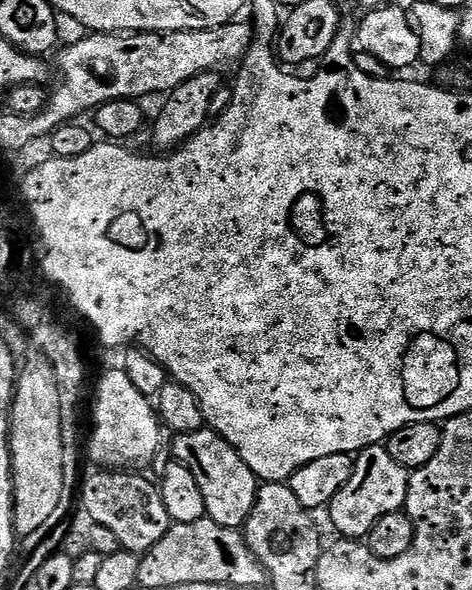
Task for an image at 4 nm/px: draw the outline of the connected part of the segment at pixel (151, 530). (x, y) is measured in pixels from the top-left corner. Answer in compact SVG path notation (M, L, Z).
M138 471L98 472L102 473L88 474L86 482L82 485L82 505L86 508L87 515L91 517L89 520L100 527L108 527L108 531L113 531L116 539L120 539L122 548L128 550L129 553L141 555L152 547L156 547L156 543L164 539L164 535L172 524L168 511L164 511L164 499L158 493L158 485L150 482L146 477L141 477L138 474L141 472Z

